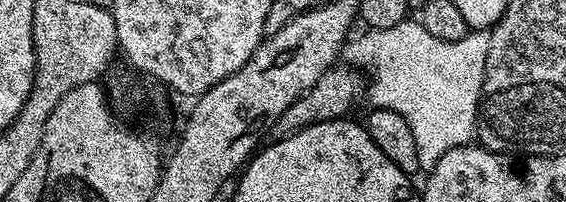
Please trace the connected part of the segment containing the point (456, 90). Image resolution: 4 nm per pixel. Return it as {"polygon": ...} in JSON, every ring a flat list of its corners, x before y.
{"polygon":[[416,20,400,22,395,24,395,28,366,29,364,33,357,39,354,37,346,41,343,47,344,61,350,67,369,70,367,98,369,94,370,107,391,108,391,112,399,112,399,116,411,124,411,132,415,132,415,148,419,148,421,170,432,170,441,156,451,152,451,148,470,145,477,132,477,116,489,47,488,33,473,30,465,34,463,40,439,40,436,36,431,36,431,32,427,32,427,28,420,26]]}

